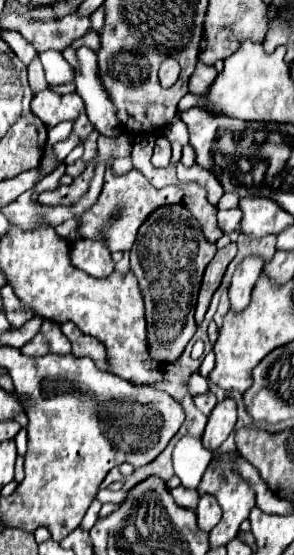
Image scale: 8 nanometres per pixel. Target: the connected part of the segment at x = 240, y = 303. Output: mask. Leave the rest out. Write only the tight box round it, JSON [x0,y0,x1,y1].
[228,258,264,312]

